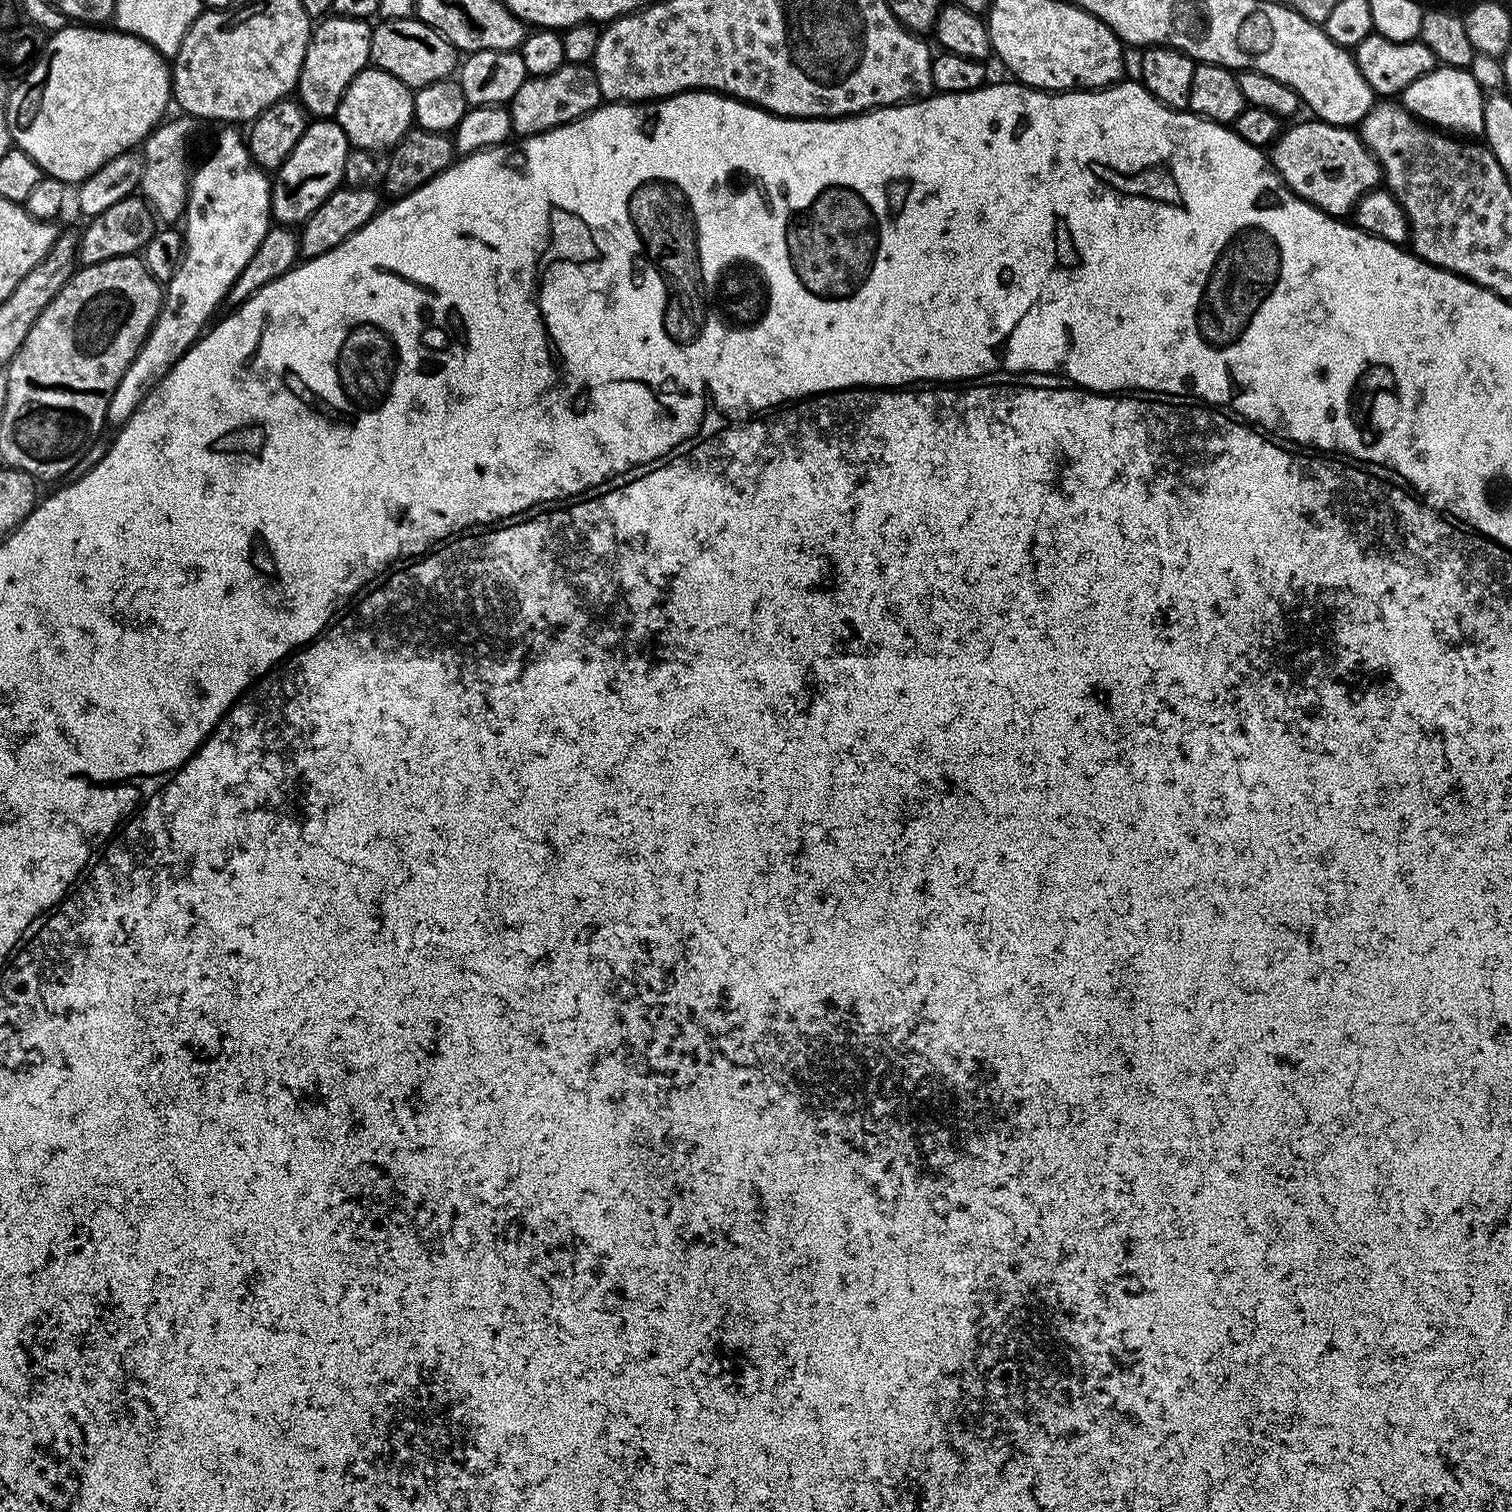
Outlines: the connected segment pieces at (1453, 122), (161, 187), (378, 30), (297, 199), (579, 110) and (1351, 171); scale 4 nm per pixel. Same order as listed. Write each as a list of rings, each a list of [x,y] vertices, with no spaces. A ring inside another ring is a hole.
[[[1438,66],[1430,74],[1418,78],[1418,82],[1410,82],[1410,86],[1406,86],[1402,93],[1402,107],[1429,126],[1472,138],[1475,132],[1477,135],[1484,131],[1485,99],[1485,89],[1475,81],[1469,69]]]
[[[180,114],[177,117],[177,120],[169,119],[167,122],[157,124],[156,129],[148,135],[142,145],[144,169],[138,192],[152,209],[153,217],[160,222],[179,221],[184,215],[184,205],[188,202],[190,187],[188,143],[191,142],[192,131],[198,127],[198,124],[191,116]]]
[[[381,19],[379,23],[380,25],[377,23],[372,29],[370,61],[375,67],[386,70],[386,74],[394,74],[394,78],[398,78],[398,82],[402,82],[407,88],[415,90],[430,86],[430,82],[447,80],[457,71],[458,49],[421,20]]]
[[[335,118],[313,119],[302,138],[298,138],[298,146],[290,150],[290,158],[286,158],[286,162],[282,162],[282,166],[275,169],[276,181],[272,184],[272,216],[276,220],[273,221],[280,226],[303,225],[308,216],[314,214],[314,210],[318,210],[318,206],[322,206],[322,202],[326,202],[326,198],[341,187],[349,151],[350,145],[346,134],[342,126],[338,126]]]
[[[563,64],[558,70],[554,70],[554,74],[529,76],[522,82],[522,86],[518,86],[518,94],[514,94],[506,107],[512,119],[513,133],[523,138],[537,136],[552,128],[581,120],[600,107],[601,103],[596,69],[587,64]]]
[[[1315,118],[1307,119],[1293,128],[1285,127],[1281,131],[1280,139],[1270,148],[1272,164],[1280,175],[1280,181],[1298,198],[1310,202],[1330,217],[1347,217],[1347,212],[1349,215],[1355,209],[1356,203],[1381,183],[1380,164],[1372,155],[1372,151],[1360,140],[1359,131],[1343,124],[1328,124],[1325,120]]]

